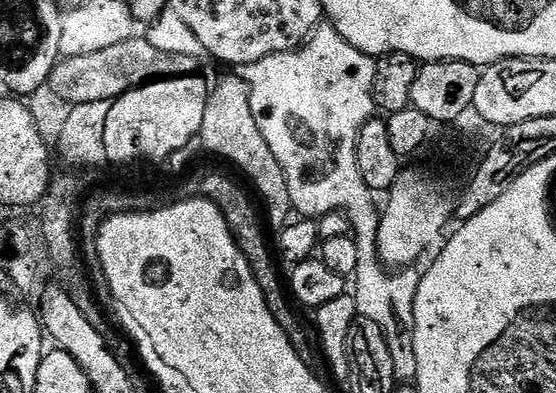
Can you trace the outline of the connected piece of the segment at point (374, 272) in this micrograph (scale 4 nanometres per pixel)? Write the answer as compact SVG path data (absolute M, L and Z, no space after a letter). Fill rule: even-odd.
M325 23L314 29L312 37L300 49L292 53L276 53L267 59L259 59L259 63L240 66L239 77L249 89L251 115L255 115L259 132L263 139L267 139L267 147L276 150L280 156L294 210L305 219L319 219L328 213L345 213L349 216L359 247L359 267L355 274L357 290L352 290L351 296L357 304L358 314L371 319L371 323L377 324L379 331L383 331L383 339L387 339L394 366L401 367L415 362L415 295L419 291L421 273L413 267L390 271L381 262L377 250L381 222L379 205L373 202L373 190L363 183L363 175L359 175L357 140L359 131L363 131L366 123L375 117L373 84L376 66L374 58L351 47L351 43L347 43L347 39L343 39L337 29Z

